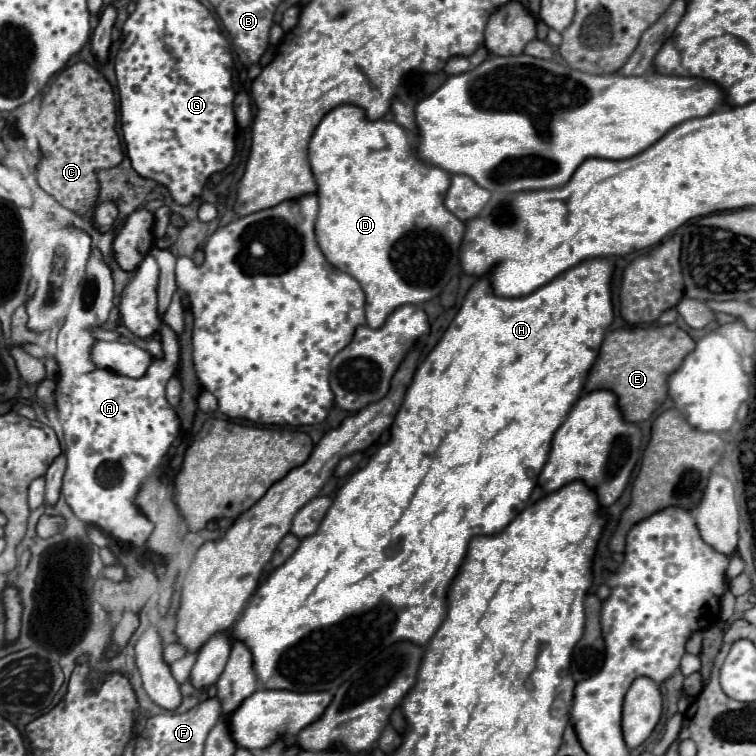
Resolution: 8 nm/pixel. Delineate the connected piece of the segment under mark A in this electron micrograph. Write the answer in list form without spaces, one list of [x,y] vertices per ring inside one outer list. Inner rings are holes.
[[[146,255],[120,293],[118,303],[122,323],[128,331],[140,339],[152,337],[154,333],[160,335],[164,357],[152,359],[144,377],[132,379],[108,373],[108,369],[94,369],[68,381],[60,381],[56,387],[56,407],[58,419],[62,421],[66,441],[64,451],[68,459],[62,495],[78,519],[98,525],[112,537],[134,547],[142,547],[154,529],[134,505],[134,497],[144,479],[164,461],[170,445],[180,433],[180,417],[164,395],[168,379],[178,373],[180,345],[176,333],[162,323],[156,289],[158,263]]]

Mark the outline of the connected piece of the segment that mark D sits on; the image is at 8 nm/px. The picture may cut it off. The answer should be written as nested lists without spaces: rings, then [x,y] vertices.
[[[340,105],[336,109],[332,109],[316,127],[310,145],[308,145],[308,155],[310,155],[310,167],[318,185],[318,217],[316,217],[316,241],[318,247],[322,249],[324,257],[328,263],[332,263],[336,269],[352,275],[364,289],[366,293],[366,321],[368,327],[382,327],[384,319],[400,305],[416,305],[422,301],[430,301],[432,297],[436,297],[442,287],[450,281],[452,273],[458,269],[458,251],[460,251],[460,243],[464,237],[464,223],[460,219],[456,219],[446,207],[444,207],[444,195],[450,187],[450,173],[440,169],[440,167],[432,167],[428,163],[424,163],[422,159],[418,159],[416,155],[416,137],[406,131],[404,127],[400,127],[394,121],[368,121],[364,111],[360,107],[354,105]]]

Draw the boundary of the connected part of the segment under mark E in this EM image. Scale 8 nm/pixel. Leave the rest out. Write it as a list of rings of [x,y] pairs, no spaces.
[[[670,323],[670,325],[664,325],[664,327],[616,329],[616,331],[606,333],[602,343],[604,343],[604,349],[600,345],[598,359],[588,373],[584,393],[598,391],[598,389],[612,391],[618,399],[618,407],[620,407],[620,413],[622,413],[624,421],[640,423],[640,421],[646,421],[664,403],[664,399],[668,395],[668,371],[676,371],[676,367],[680,367],[680,359],[684,359],[684,355],[688,355],[688,351],[692,351],[694,341],[690,339],[690,335],[686,331],[676,327],[676,323]]]

